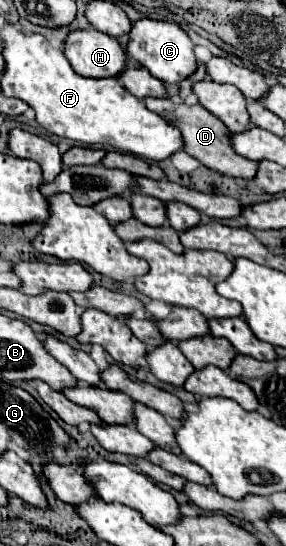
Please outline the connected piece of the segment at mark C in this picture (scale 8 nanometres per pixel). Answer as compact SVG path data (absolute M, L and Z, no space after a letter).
M143 18L133 24L133 30L129 34L127 54L137 62L141 62L161 82L177 84L197 70L197 58L193 48L195 44L189 40L185 30L179 28L175 22L159 22L159 20Z

